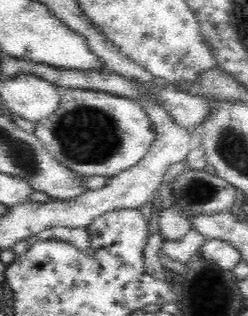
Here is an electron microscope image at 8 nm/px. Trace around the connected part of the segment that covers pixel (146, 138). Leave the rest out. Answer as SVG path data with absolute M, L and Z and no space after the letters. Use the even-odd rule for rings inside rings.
M67 89L61 98L59 108L49 116L39 120L35 137L63 166L84 176L113 177L123 170L137 166L149 152L151 142L155 142L155 129L147 111L136 100L91 89Z

